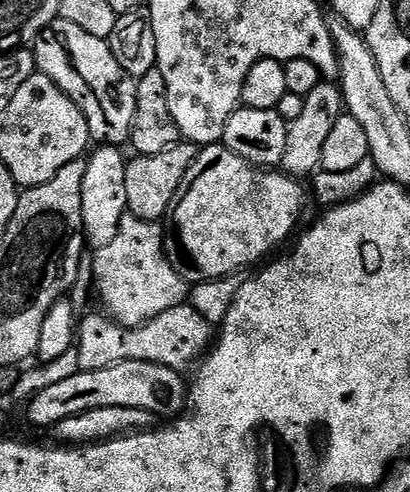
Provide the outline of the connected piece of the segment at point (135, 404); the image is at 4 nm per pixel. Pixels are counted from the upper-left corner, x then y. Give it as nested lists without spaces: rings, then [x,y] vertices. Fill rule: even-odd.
[[[127,360],[114,363],[99,371],[79,369],[67,378],[58,378],[46,386],[30,402],[30,422],[34,426],[53,428],[60,420],[68,420],[77,414],[92,412],[96,408],[140,408],[161,416],[178,416],[183,413],[188,397],[188,386],[182,382],[182,374],[160,363]]]

